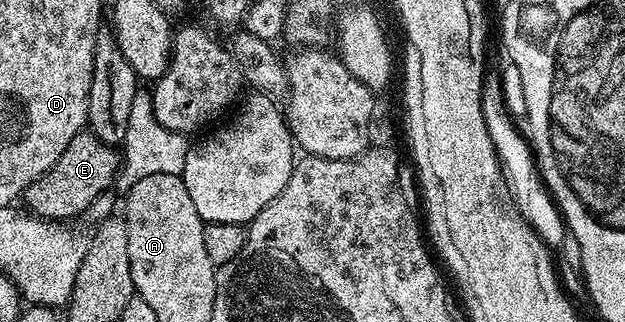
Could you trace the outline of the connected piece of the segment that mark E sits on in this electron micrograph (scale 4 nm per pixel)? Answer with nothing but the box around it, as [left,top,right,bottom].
[22,131,121,223]

